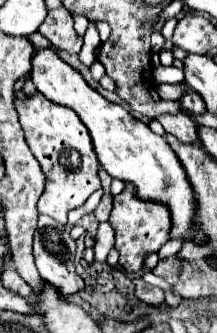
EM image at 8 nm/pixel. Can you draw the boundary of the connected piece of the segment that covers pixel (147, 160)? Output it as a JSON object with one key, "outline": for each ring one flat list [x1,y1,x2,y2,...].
{"outline":[[36,48,36,54,32,56,30,78,36,90,44,94,50,102,72,108,78,114,78,118,90,130,100,166,112,178,118,178,122,182,132,182,140,198,164,202,170,208,172,216,170,238,184,238,184,240,192,238,190,224,196,210,194,194,180,160,170,150,164,136,156,136,144,122,136,120,122,106,112,104,104,96,100,96,92,86,88,86,88,82,78,70,74,70,56,54,54,48]]}

